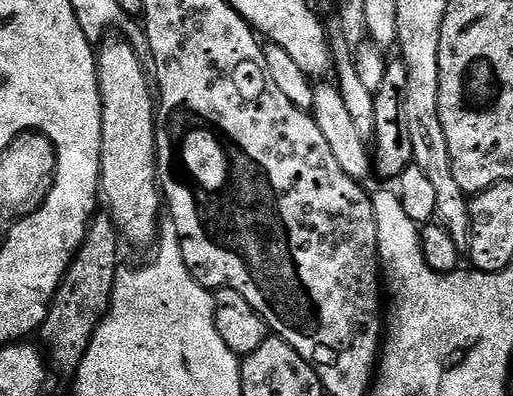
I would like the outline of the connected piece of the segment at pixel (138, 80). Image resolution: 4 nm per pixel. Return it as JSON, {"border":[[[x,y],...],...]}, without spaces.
{"border":[[[106,36],[97,53],[97,78],[103,107],[103,135],[101,136],[101,187],[103,201],[117,225],[117,232],[133,245],[152,246],[159,237],[159,222],[163,217],[163,194],[157,180],[157,122],[155,93],[151,81],[145,78],[142,58],[135,55],[129,42],[120,36]]]}

